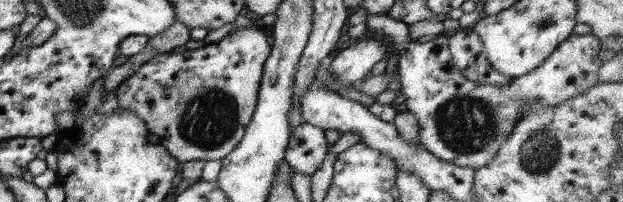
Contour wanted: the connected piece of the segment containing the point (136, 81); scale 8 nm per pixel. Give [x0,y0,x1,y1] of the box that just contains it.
[115,23,273,161]

